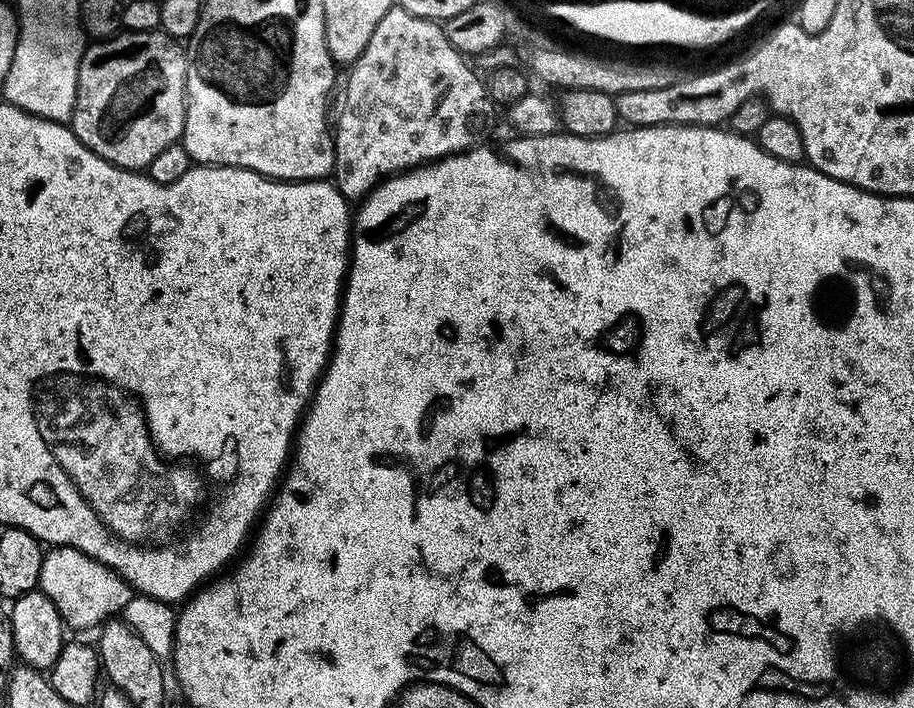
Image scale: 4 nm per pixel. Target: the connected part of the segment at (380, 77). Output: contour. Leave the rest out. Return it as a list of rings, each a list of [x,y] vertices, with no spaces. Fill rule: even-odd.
[[[393,6],[386,18],[378,22],[366,50],[351,65],[349,72],[352,73],[348,76],[345,116],[334,124],[334,183],[349,202],[363,201],[377,184],[389,176],[477,147],[479,140],[476,139],[488,124],[488,111],[494,108],[481,73],[469,63],[465,53],[459,52],[449,42],[443,27],[437,21],[415,16],[399,6]]]

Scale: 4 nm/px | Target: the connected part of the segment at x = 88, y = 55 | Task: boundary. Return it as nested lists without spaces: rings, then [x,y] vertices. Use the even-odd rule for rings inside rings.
[[[163,30],[155,32],[121,31],[109,40],[98,40],[85,47],[78,66],[76,101],[70,127],[94,154],[119,168],[146,170],[166,146],[177,143],[184,135],[184,115],[188,109],[186,90],[186,52]]]

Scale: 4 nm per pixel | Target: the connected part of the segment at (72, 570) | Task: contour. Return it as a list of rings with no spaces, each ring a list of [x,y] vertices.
[[[63,546],[53,547],[45,555],[39,591],[46,593],[54,602],[54,606],[58,606],[60,616],[69,629],[95,629],[103,625],[104,621],[123,613],[124,607],[134,595],[130,585],[115,570],[107,568],[102,562],[78,551],[77,548]]]

